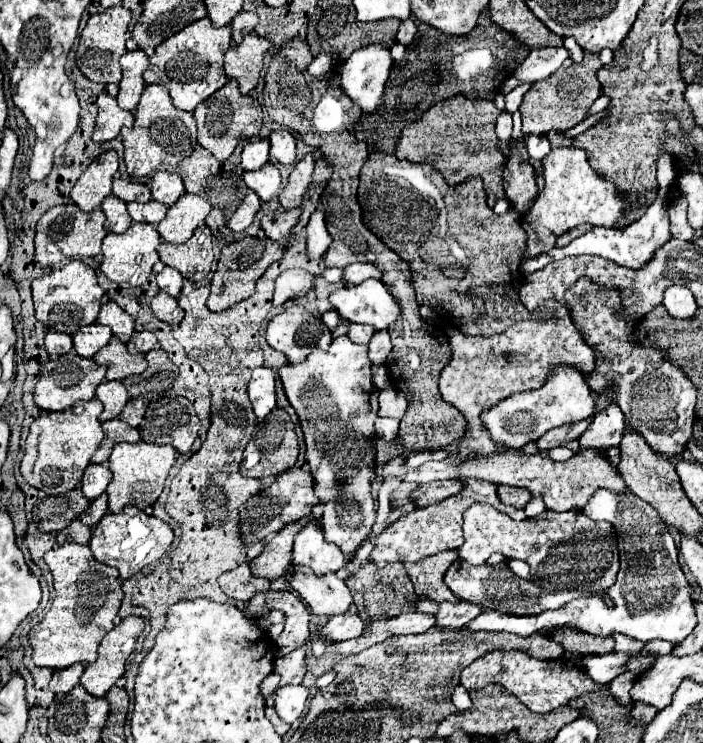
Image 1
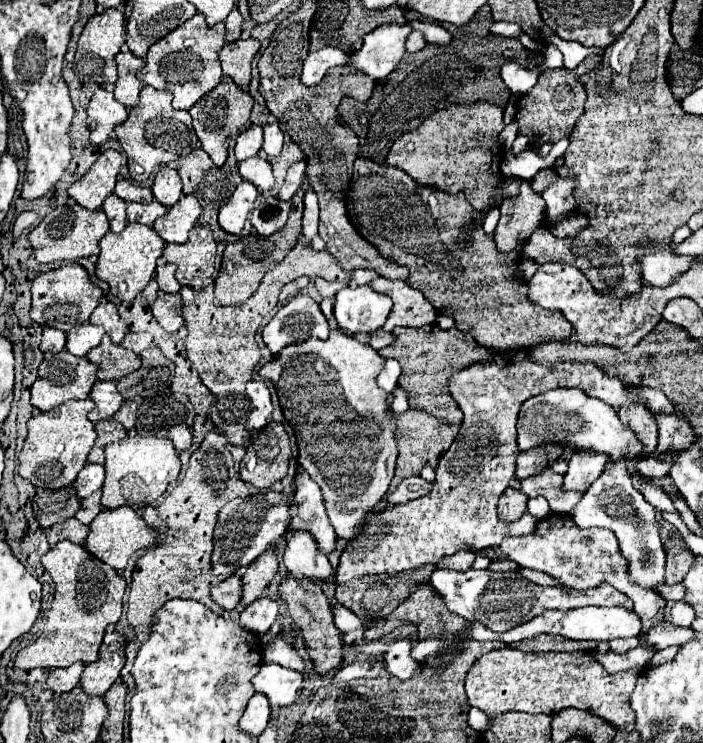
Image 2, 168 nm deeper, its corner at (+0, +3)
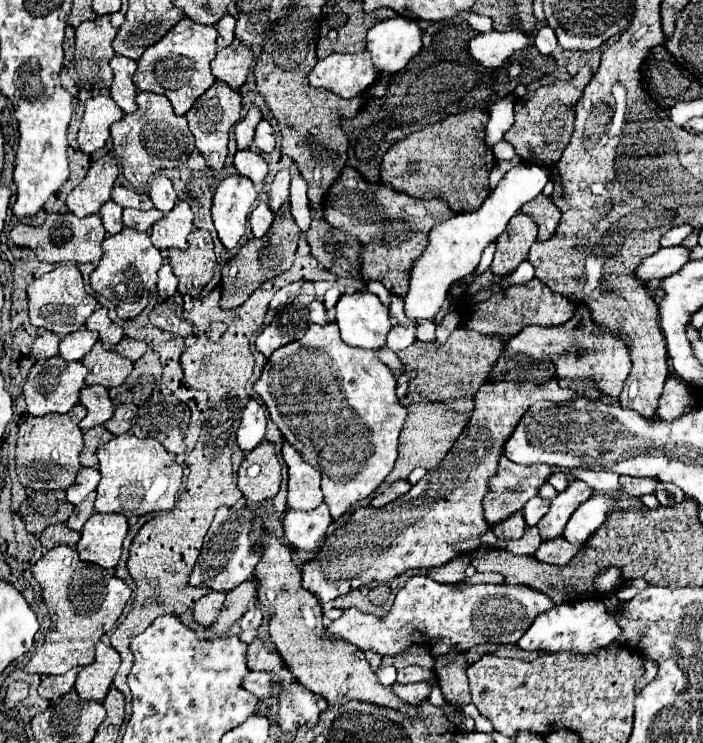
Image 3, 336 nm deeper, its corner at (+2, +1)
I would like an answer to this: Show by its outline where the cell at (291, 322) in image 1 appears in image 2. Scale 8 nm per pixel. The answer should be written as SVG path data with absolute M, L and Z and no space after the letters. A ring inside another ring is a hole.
M297 295L285 303L263 329L263 341L273 355L283 347L303 343L313 335L327 339L329 323L319 309L319 303L309 295Z

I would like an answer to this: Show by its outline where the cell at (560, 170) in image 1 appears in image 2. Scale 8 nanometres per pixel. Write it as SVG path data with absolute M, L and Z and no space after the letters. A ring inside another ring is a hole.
M557 177L557 181L543 191L541 197L547 203L545 223L557 223L567 213L579 209L579 203L573 197L573 185L575 177Z

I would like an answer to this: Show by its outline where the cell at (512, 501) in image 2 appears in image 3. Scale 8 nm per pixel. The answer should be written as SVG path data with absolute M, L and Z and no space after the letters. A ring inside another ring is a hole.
M517 511L517 513L509 515L507 519L495 523L495 525L493 525L493 533L495 533L499 539L519 539L519 537L523 535L525 527L527 527L527 523L525 523L521 511Z

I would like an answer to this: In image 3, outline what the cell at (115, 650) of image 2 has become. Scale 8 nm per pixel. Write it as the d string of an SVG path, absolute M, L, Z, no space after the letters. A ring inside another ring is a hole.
M99 641L95 651L97 651L95 663L83 667L79 671L77 683L75 683L79 697L85 697L85 701L91 701L91 699L103 701L113 683L113 677L121 665L121 657L111 645L105 645L103 641Z

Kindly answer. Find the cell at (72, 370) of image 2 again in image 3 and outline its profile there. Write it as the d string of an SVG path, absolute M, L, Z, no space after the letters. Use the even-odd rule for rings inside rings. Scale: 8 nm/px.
M59 355L51 357L45 363L35 363L27 375L27 383L23 387L27 411L31 415L47 415L47 413L67 413L75 403L79 403L79 393L85 385L87 369L83 363L73 361L67 363Z

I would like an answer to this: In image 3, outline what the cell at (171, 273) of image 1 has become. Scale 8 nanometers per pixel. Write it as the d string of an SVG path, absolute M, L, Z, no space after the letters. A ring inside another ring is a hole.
M165 261L163 267L159 269L159 281L157 281L157 289L159 289L159 297L169 297L169 295L175 295L177 293L177 283L179 279L173 275L171 271L171 265Z

